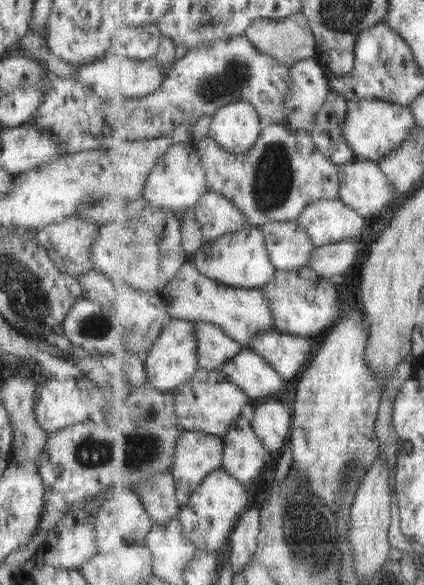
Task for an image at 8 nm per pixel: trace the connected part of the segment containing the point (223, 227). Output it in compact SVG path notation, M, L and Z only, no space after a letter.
M213 190L204 195L195 210L196 219L202 223L208 240L254 226L250 215L230 197Z

